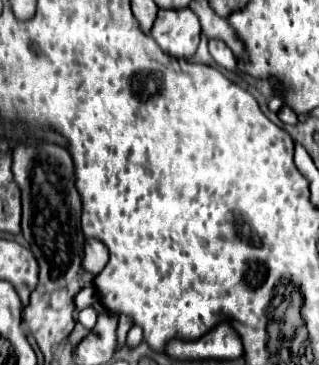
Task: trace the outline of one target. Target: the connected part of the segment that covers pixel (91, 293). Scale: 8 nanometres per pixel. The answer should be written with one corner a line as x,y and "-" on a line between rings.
85,287
79,295
77,295
77,309
85,309
89,305
93,305
97,301
97,289
95,287

